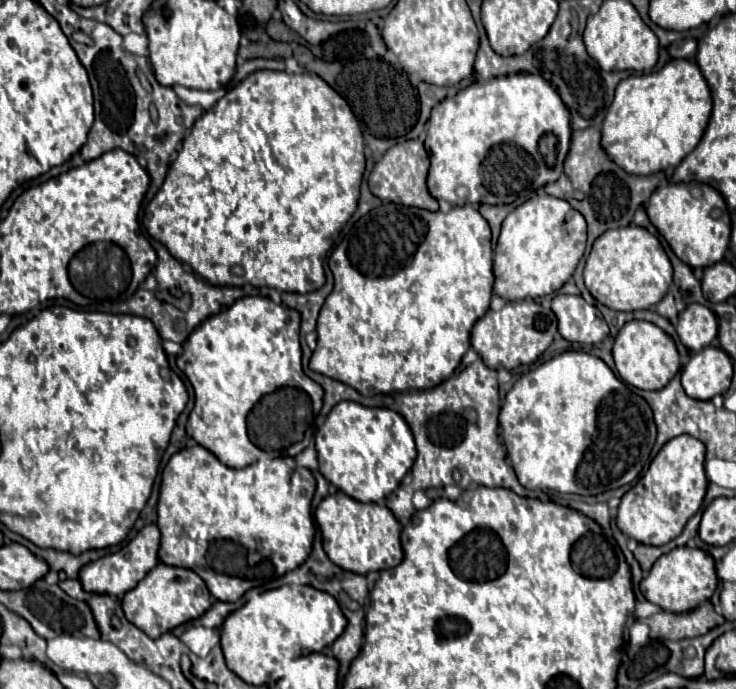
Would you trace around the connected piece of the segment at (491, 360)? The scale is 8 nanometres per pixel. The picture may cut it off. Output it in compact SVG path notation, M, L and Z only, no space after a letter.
M532 299L506 303L500 311L488 311L472 329L472 347L490 369L514 369L528 365L542 355L556 335L556 317L550 309Z

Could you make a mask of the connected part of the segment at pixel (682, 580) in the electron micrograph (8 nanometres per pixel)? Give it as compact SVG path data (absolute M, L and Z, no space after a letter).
M676 547L654 563L648 577L642 579L640 591L650 603L662 607L664 611L684 613L708 601L712 593L716 591L716 585L718 585L718 577L716 577L714 559L706 551L690 549L690 547Z

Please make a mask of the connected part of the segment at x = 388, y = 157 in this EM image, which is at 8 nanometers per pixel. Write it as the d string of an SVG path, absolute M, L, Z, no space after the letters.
M414 139L414 141L398 143L398 145L394 145L394 149L388 149L384 153L384 157L372 169L370 179L368 179L370 191L378 199L394 201L394 203L408 205L408 207L420 207L420 209L428 209L428 211L438 211L438 201L426 189L428 167L430 167L430 159L428 159L428 153L426 153L426 149L424 149L424 145L420 141Z

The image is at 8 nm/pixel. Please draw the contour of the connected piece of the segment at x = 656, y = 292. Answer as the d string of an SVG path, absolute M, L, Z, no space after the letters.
M628 225L622 229L606 231L594 241L586 259L584 281L592 297L608 309L650 309L666 295L668 285L672 283L672 263L654 235L650 235L644 227Z

